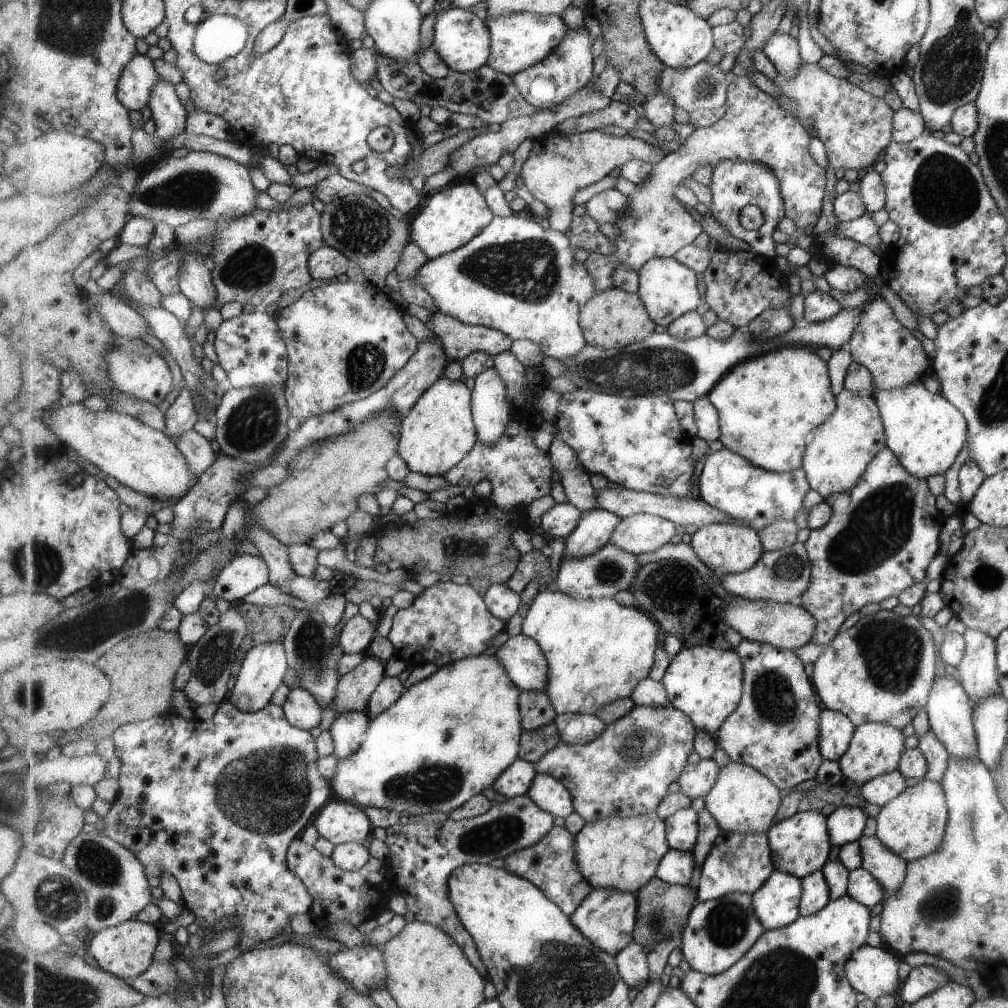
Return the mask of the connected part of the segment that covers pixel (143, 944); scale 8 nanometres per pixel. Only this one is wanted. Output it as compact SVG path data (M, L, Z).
M131 919L100 930L90 940L87 951L98 961L103 970L129 980L137 978L153 964L161 937L162 934L153 924Z

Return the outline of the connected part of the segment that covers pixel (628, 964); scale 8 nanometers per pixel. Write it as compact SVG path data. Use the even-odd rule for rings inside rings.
M635 940L616 956L621 976L631 987L639 987L639 991L650 980L648 954L643 952L643 945Z

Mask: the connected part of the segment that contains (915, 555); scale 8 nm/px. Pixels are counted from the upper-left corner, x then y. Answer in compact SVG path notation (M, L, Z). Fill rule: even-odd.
M886 446L865 467L864 474L853 488L824 500L829 502L832 515L823 528L811 530L805 542L812 560L812 579L809 588L797 601L816 616L818 625L812 642L822 646L828 645L837 635L841 623L849 620L853 612L861 612L865 604L889 600L889 596L897 597L904 588L927 581L925 576L929 576L929 564L933 564L933 557L941 553L941 526L949 518L937 508L936 497L929 490L928 481L909 473L896 453Z

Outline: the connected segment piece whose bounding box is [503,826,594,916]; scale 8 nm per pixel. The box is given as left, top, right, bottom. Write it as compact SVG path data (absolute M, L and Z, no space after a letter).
M554 826L540 843L506 856L503 868L536 884L559 908L571 916L594 889L581 874L577 862L576 836L566 826Z

